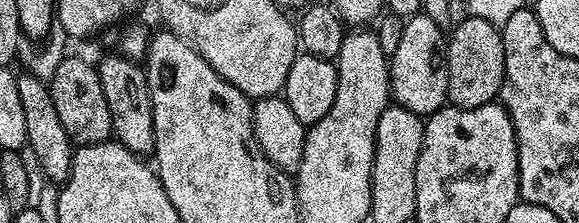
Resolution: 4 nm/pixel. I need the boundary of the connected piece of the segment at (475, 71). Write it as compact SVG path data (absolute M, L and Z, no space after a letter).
M471 16L457 21L446 38L448 51L448 102L463 110L473 110L487 102L499 99L504 83L504 41L500 27L490 20Z

